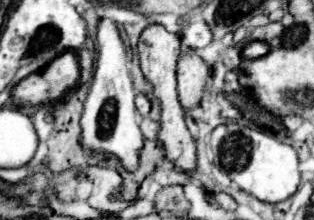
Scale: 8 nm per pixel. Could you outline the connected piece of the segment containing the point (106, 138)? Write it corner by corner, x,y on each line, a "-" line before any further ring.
102,17
98,21
98,61
94,69
94,81
90,93
84,101
84,113
80,119
82,125
82,145
94,149
100,155
116,155
128,171
138,167
138,151
142,149
144,135
138,127
136,115
136,89
128,71
126,47
120,39
120,31
114,21

